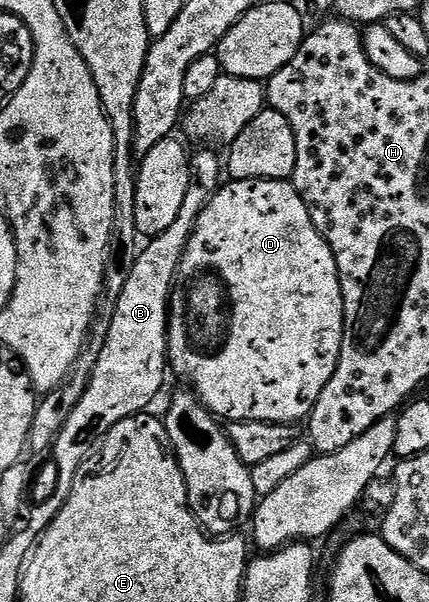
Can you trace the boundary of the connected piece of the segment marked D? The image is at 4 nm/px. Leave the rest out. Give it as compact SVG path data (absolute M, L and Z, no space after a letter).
M230 180L227 183L227 186L226 183L219 185L218 191L200 212L177 268L171 299L170 328L166 332L168 366L190 385L187 387L192 388L207 410L219 420L227 423L260 420L298 424L309 419L316 400L320 400L320 392L324 392L324 384L332 380L332 372L336 372L336 364L340 360L340 348L344 340L344 300L336 256L324 236L320 236L316 224L312 224L312 216L308 216L308 208L304 200L300 200L293 181Z

